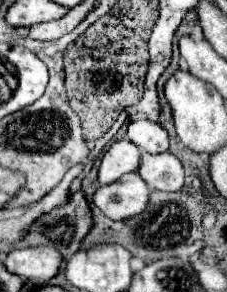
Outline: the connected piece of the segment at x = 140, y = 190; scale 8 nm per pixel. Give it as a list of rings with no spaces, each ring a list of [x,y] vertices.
[[[129,172],[117,182],[99,186],[93,194],[95,206],[111,220],[125,220],[133,214],[139,214],[141,210],[145,210],[147,200],[149,188],[137,172]]]

